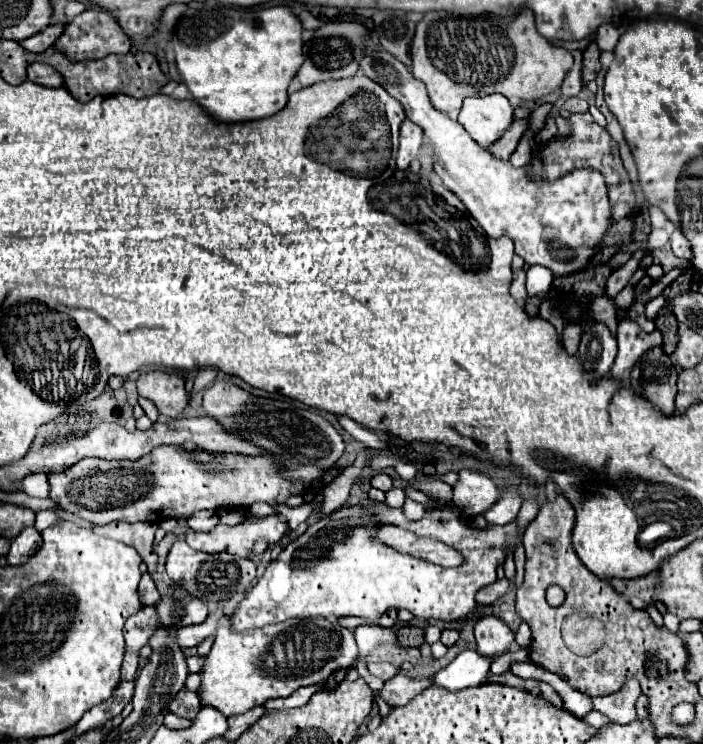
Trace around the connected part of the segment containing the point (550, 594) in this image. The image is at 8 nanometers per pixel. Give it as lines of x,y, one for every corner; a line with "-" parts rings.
552,584
548,588
548,592
546,592
546,600
548,600
548,604
552,607
562,606
564,598
566,598
566,594
564,594
564,590
558,585

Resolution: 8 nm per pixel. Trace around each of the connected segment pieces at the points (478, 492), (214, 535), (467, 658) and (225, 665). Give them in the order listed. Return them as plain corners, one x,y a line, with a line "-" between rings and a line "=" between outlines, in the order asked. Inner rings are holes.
460,470
460,480
454,486
454,504
468,516
482,514
498,500
498,490
492,478
478,470
=
280,516
248,518
236,526
216,524
210,532
186,530
184,540
188,546
200,552
228,552
236,556
252,556
252,548
258,538
264,538
270,546
276,544
286,532
286,522
=
464,650
446,668
438,670
432,676
432,682
436,686
442,686
442,688
450,690
450,692
458,692
458,690
464,690
464,688
480,686
488,678
490,662
492,660
480,656
478,652
=
322,616
292,618
246,632
236,632
220,624
214,646
202,668
200,700
202,704
214,706
224,716
242,714
270,698
286,698
302,686
324,682
336,670
352,668
356,658
358,648
354,632

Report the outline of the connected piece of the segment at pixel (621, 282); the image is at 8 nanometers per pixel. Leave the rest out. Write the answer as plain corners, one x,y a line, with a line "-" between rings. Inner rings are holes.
632,260
626,262
622,268
618,268
618,270
614,270
614,272
610,274
608,284
606,284
606,294
608,294
608,296
616,296
616,294
628,284
628,280
632,278
632,274
636,272
636,268
628,268
630,264
632,264

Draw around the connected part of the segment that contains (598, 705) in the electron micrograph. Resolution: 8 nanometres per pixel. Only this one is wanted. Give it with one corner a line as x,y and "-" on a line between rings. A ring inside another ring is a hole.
614,692
606,696
592,696
592,706
594,710
602,712
610,720
618,724
630,724
636,720
636,710
634,704
636,700
624,700
624,692

